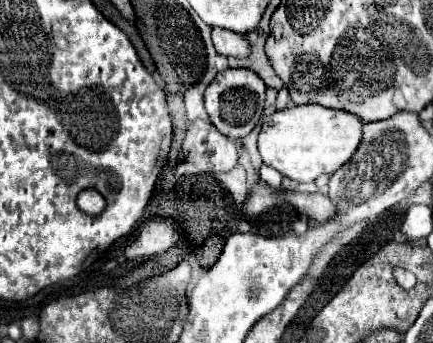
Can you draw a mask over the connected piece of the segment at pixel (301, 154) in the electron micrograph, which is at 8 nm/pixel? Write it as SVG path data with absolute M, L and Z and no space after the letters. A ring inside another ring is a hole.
M293 105L269 115L259 131L259 153L265 165L275 167L285 177L311 183L323 173L337 171L351 159L361 139L363 121L351 113L325 109L321 105Z

